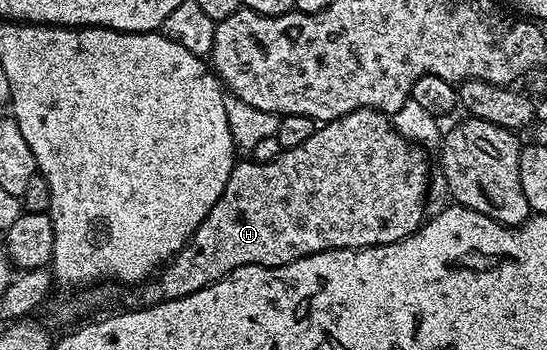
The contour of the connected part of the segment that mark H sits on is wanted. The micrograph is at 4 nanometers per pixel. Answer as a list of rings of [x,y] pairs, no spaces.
[[[365,107],[333,119],[331,123],[315,126],[308,141],[285,148],[272,161],[235,162],[224,193],[220,193],[216,205],[212,205],[208,217],[204,217],[188,242],[157,274],[133,288],[134,299],[138,302],[135,304],[143,308],[183,299],[188,293],[196,293],[244,265],[279,267],[321,251],[379,247],[408,237],[422,226],[427,214],[430,163],[425,154],[419,144],[407,141],[394,128],[391,116],[385,111]]]

